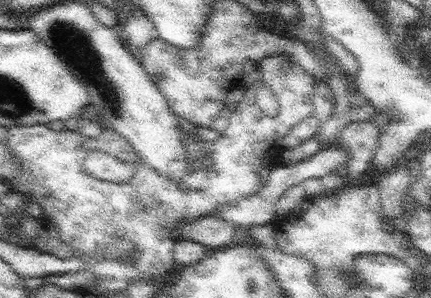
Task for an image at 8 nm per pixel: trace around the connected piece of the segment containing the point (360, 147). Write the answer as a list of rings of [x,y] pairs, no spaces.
[[[379,121],[351,122],[344,127],[338,144],[349,154],[350,180],[357,179],[371,167],[371,162],[377,151],[381,133]]]

